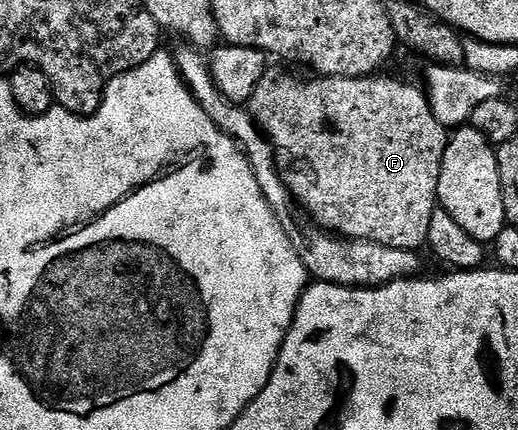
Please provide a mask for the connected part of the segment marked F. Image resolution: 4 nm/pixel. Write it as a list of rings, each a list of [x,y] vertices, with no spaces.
[[[269,69],[261,77],[257,89],[249,100],[249,110],[252,119],[259,125],[260,131],[267,136],[271,147],[275,151],[275,169],[279,173],[281,181],[287,187],[291,198],[304,212],[311,214],[310,222],[316,227],[322,227],[324,231],[331,232],[345,239],[364,239],[370,243],[380,243],[390,247],[406,247],[419,249],[426,244],[429,237],[429,220],[437,210],[439,198],[439,170],[443,160],[443,150],[447,147],[449,138],[448,128],[437,121],[433,109],[427,100],[427,92],[422,86],[415,83],[406,83],[403,79],[394,79],[387,73],[366,75],[360,79],[332,79],[330,77],[311,77],[304,83],[299,83],[295,75],[287,71],[275,71]]]

